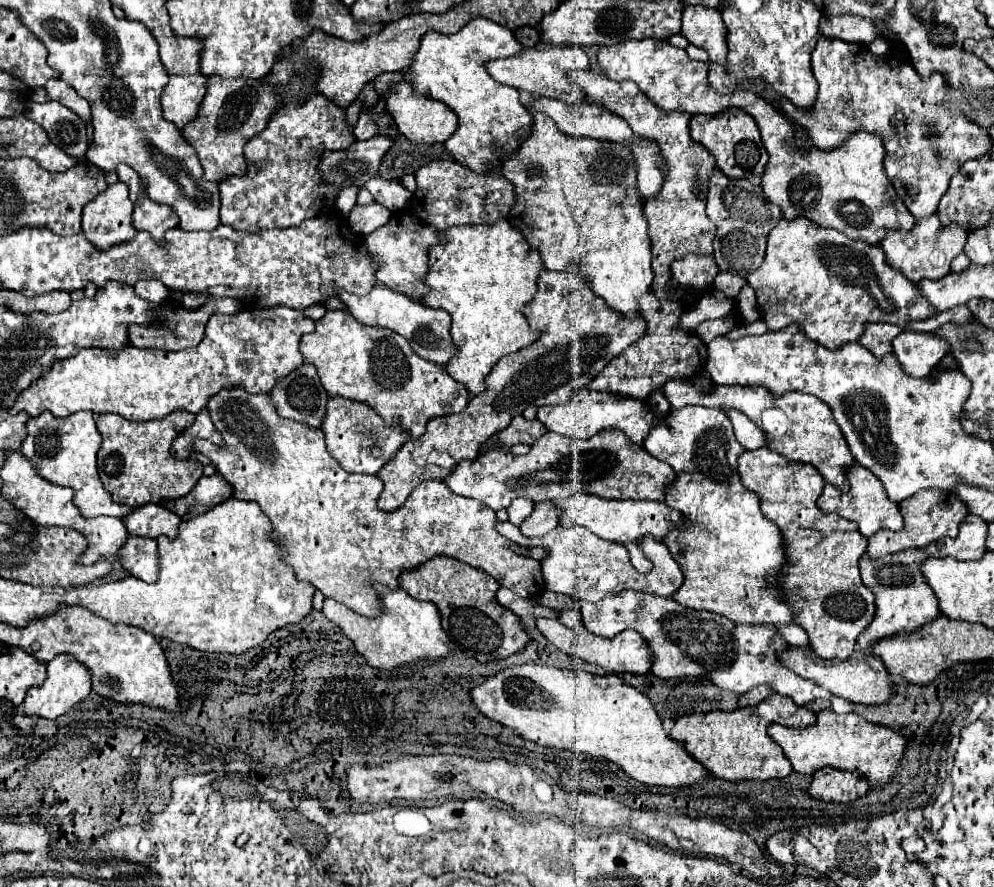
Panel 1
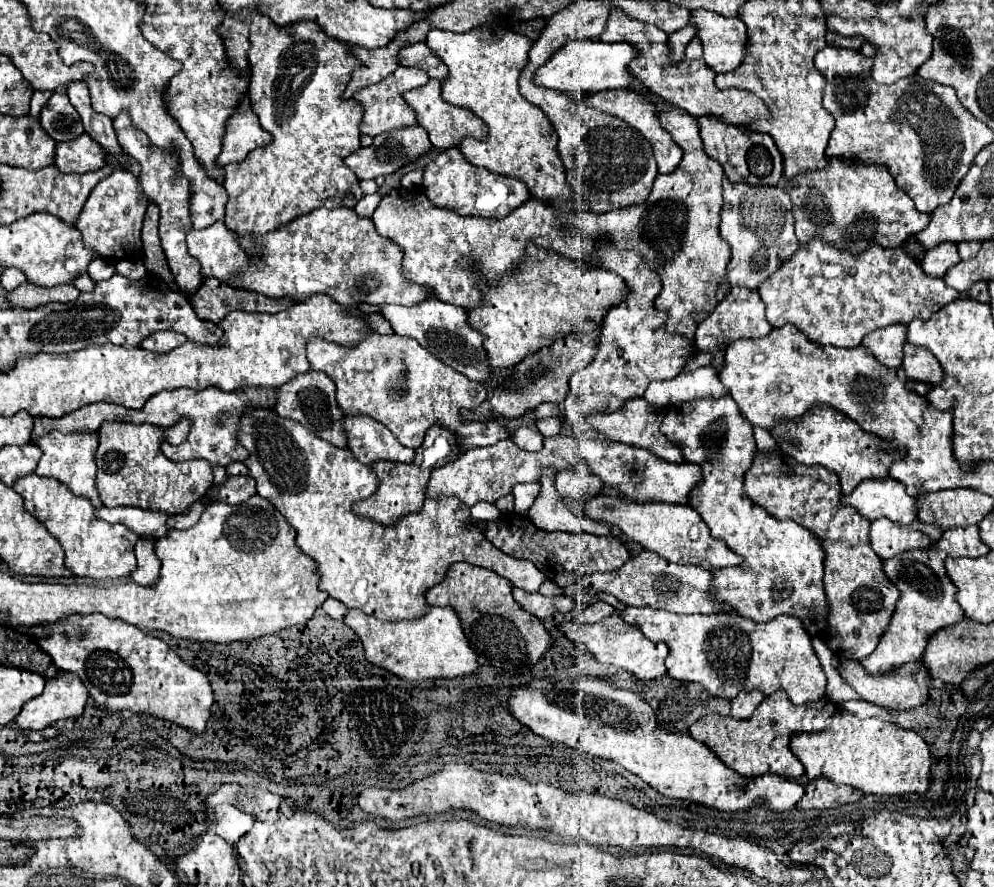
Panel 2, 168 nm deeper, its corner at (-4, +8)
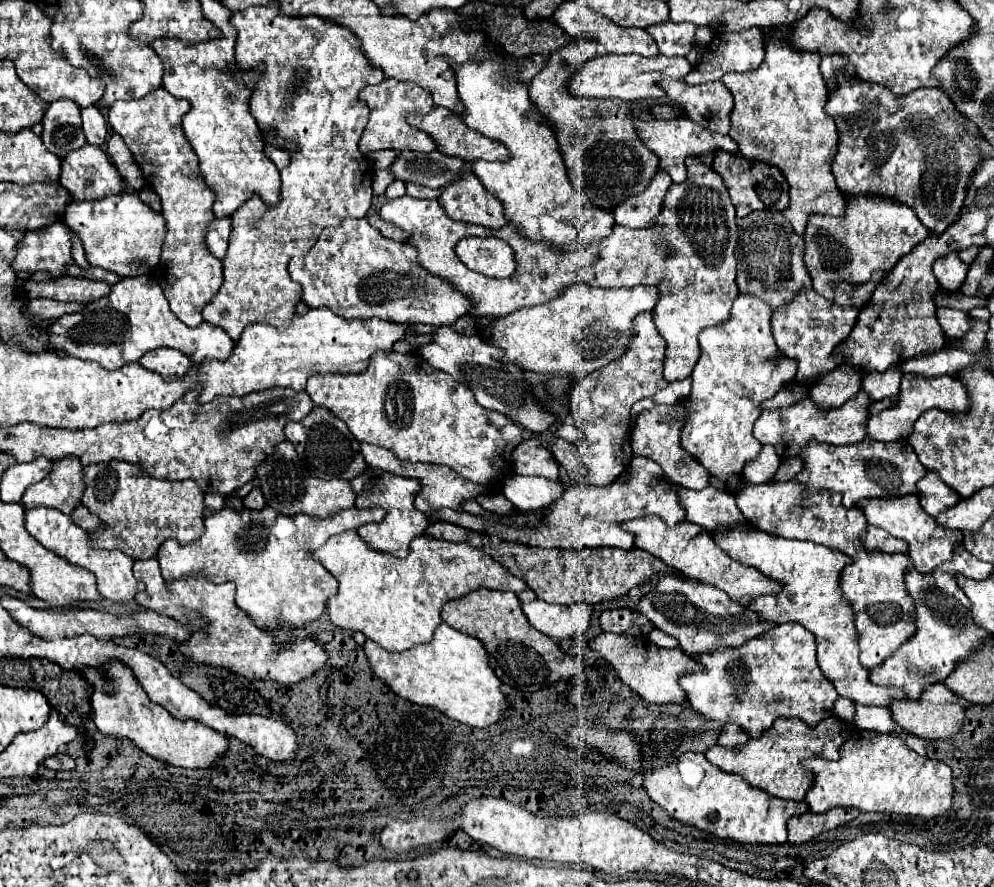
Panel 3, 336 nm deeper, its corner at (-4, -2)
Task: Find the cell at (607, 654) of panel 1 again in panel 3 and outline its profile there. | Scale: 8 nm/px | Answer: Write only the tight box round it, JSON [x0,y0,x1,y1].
[591,633,701,703]

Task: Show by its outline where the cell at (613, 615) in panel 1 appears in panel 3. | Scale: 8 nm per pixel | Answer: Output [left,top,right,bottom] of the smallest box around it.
[679,623,839,737]

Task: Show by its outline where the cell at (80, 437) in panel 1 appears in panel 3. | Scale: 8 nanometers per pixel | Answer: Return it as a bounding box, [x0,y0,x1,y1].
[21,455,83,515]

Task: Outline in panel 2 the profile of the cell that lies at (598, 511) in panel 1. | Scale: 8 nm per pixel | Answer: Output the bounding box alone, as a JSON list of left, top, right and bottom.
[583,497,743,571]

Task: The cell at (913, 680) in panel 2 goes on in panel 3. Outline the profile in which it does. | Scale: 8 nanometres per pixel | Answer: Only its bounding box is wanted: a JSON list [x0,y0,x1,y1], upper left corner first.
[889,683,963,739]

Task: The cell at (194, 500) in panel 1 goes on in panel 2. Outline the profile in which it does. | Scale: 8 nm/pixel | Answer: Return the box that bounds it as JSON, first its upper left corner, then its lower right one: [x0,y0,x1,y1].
[207,477,257,505]

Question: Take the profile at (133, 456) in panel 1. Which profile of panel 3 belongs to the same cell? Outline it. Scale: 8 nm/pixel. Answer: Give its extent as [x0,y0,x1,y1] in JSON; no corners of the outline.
[83,461,203,559]

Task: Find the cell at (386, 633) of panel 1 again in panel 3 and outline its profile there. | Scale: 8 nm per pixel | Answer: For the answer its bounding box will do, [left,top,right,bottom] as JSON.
[363,621,507,727]

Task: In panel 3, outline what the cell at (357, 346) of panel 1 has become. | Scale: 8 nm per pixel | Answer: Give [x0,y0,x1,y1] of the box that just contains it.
[307,353,523,483]

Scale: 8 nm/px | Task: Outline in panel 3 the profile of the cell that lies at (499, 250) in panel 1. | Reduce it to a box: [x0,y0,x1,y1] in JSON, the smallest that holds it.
[481,285,657,373]

